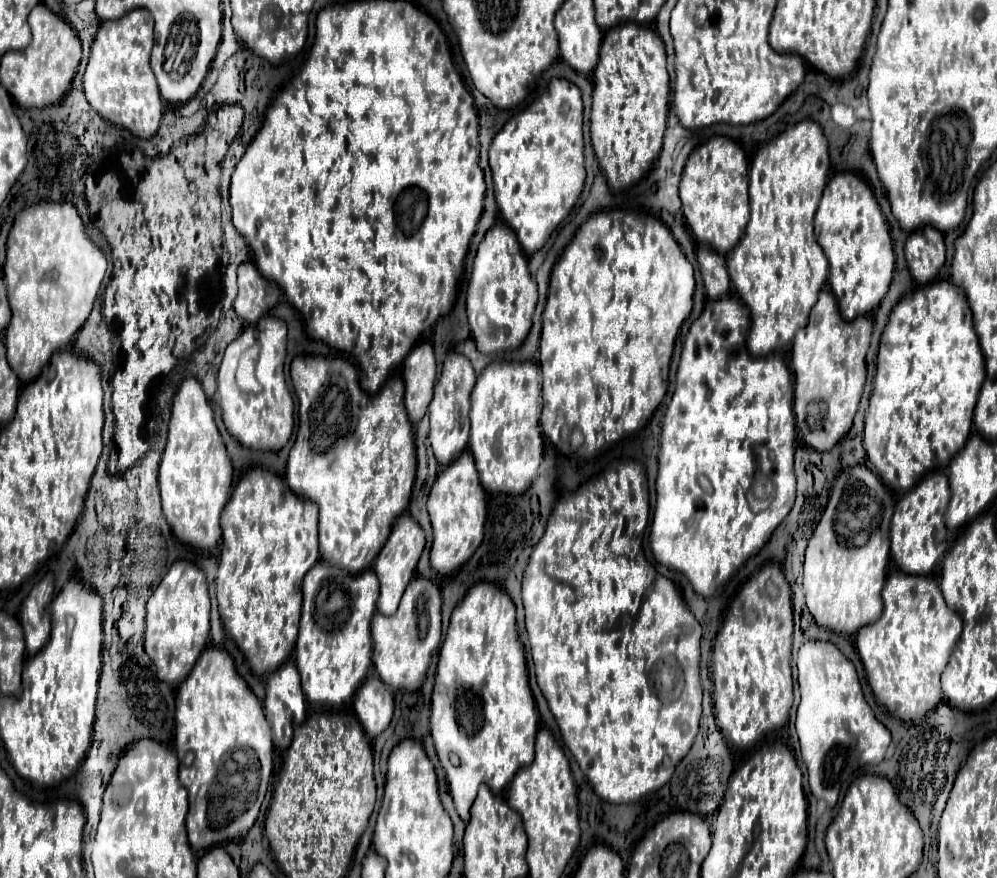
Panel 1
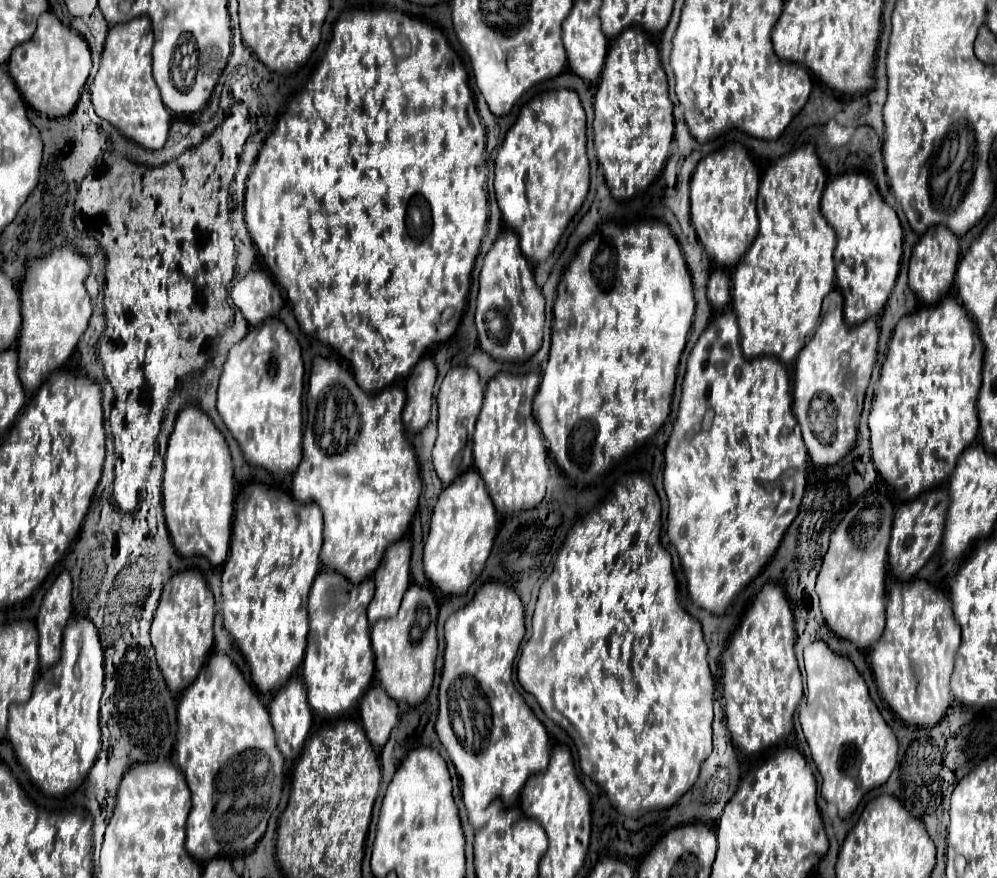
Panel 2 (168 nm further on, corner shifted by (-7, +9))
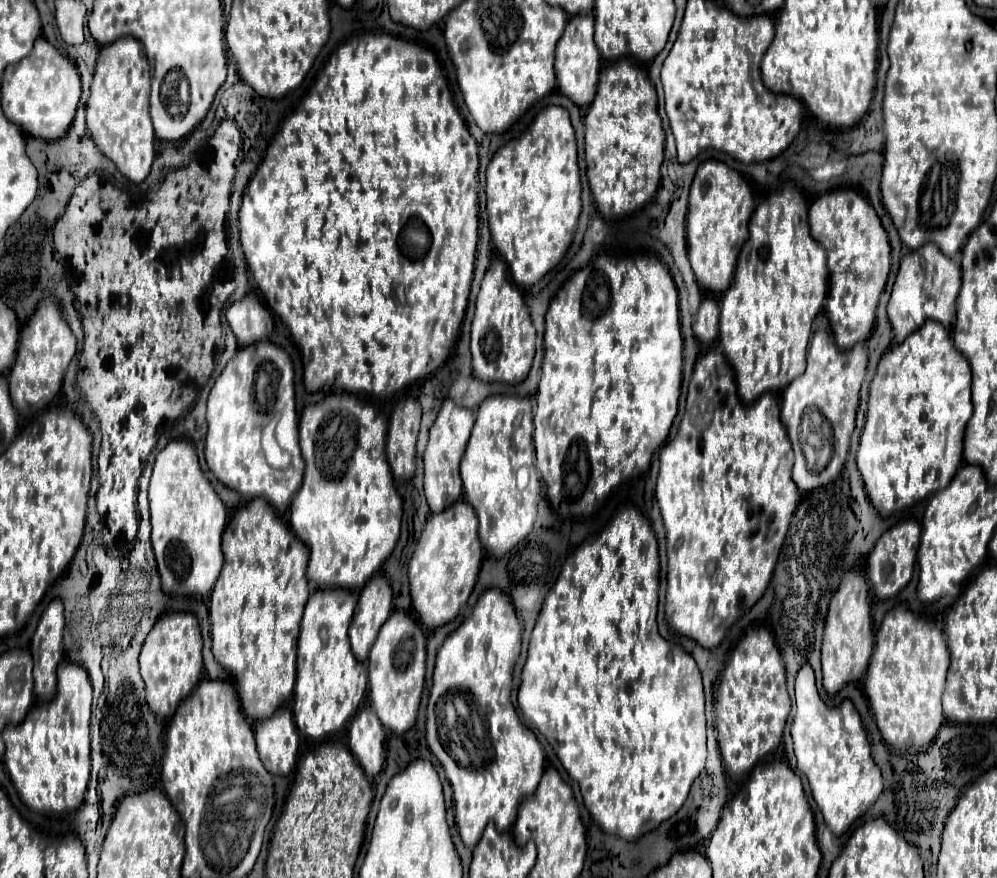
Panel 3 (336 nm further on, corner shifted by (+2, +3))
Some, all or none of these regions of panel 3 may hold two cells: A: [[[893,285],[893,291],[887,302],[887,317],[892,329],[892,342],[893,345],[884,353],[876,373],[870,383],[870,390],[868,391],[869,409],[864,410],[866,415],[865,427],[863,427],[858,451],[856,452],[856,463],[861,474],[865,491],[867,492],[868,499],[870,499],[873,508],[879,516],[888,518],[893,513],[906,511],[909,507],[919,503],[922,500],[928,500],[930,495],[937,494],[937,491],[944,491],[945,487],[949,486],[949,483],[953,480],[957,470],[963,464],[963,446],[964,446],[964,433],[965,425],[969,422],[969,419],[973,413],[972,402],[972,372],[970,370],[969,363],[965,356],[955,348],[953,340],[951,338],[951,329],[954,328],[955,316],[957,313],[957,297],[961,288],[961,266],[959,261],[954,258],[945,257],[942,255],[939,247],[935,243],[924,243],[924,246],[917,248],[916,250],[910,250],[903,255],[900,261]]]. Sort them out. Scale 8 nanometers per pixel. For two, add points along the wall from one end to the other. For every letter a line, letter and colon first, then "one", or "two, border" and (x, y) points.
A: two, border (950, 331), (940, 322), (928, 318), (901, 342), (893, 344)

